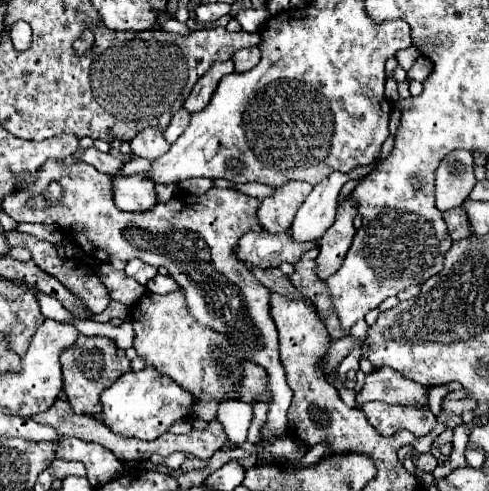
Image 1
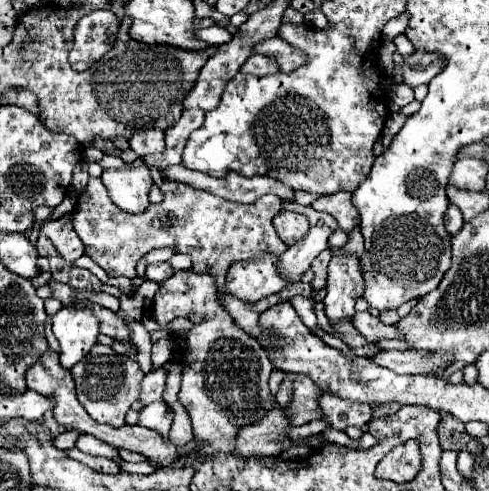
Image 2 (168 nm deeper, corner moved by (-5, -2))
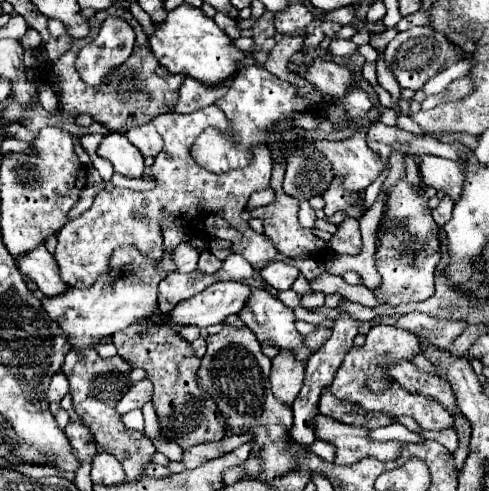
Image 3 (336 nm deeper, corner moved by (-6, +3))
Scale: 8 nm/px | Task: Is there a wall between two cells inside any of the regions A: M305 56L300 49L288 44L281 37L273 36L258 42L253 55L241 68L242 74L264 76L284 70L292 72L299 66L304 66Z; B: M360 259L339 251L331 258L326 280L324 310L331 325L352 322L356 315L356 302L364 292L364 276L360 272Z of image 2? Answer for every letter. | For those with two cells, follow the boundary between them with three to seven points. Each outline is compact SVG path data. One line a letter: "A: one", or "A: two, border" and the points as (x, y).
A: two, border (254, 52), (267, 54), (280, 69)
B: one

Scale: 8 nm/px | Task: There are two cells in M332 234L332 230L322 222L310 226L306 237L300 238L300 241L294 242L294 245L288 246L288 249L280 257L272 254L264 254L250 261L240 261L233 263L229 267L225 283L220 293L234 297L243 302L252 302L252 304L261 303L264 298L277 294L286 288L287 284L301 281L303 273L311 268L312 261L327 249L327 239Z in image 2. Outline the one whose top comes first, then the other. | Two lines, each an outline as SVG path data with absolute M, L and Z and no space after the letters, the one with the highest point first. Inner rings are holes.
M322 222L310 226L306 237L288 246L288 249L280 255L278 261L278 273L286 278L287 284L301 281L303 273L311 268L312 261L327 249L327 239L332 230Z
M264 254L255 260L233 263L220 293L252 304L280 293L286 288L287 281L278 273L279 259L276 255Z

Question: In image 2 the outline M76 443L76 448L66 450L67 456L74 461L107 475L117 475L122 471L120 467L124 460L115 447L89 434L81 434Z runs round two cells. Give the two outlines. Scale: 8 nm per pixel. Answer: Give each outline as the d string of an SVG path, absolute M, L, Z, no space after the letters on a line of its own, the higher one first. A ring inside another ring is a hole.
M81 434L76 443L76 448L85 454L106 457L117 464L119 468L123 466L124 460L118 454L117 449L96 437Z
M77 448L66 450L66 452L67 456L74 459L74 461L79 461L79 463L83 463L87 468L94 469L98 471L98 473L117 475L117 473L122 471L118 465L109 458L85 454Z

